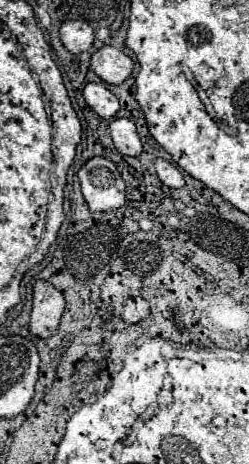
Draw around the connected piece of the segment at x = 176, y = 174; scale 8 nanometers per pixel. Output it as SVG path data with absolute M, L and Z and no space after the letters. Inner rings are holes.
M158 159L158 161L156 161L156 173L158 173L158 179L160 179L166 187L170 187L170 189L178 189L178 187L184 185L182 171L180 171L174 163L170 163L170 161L166 161L166 159Z

